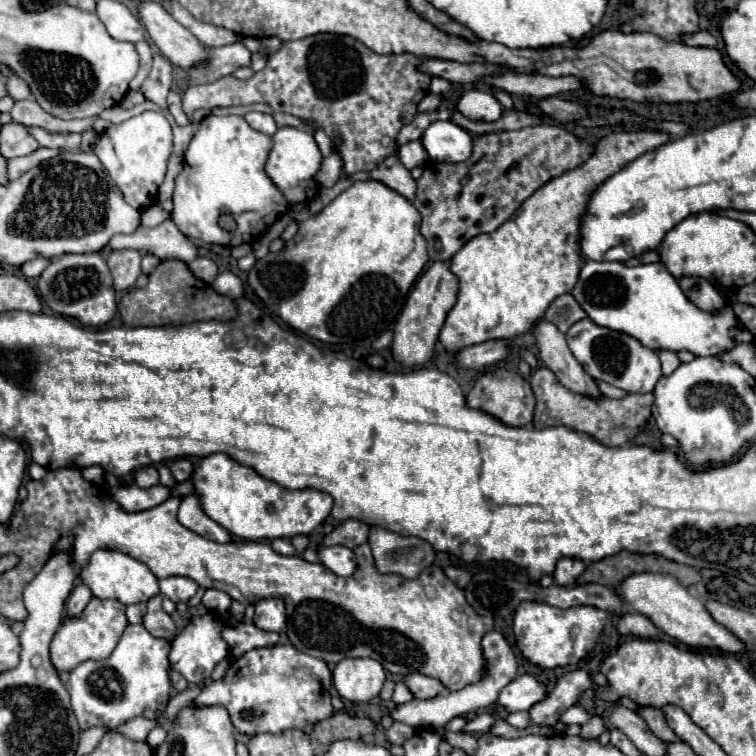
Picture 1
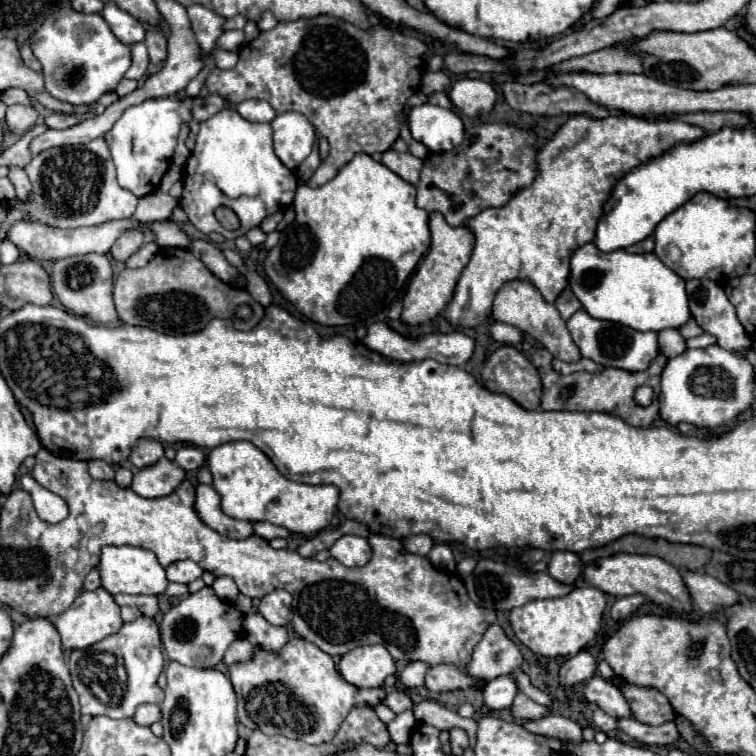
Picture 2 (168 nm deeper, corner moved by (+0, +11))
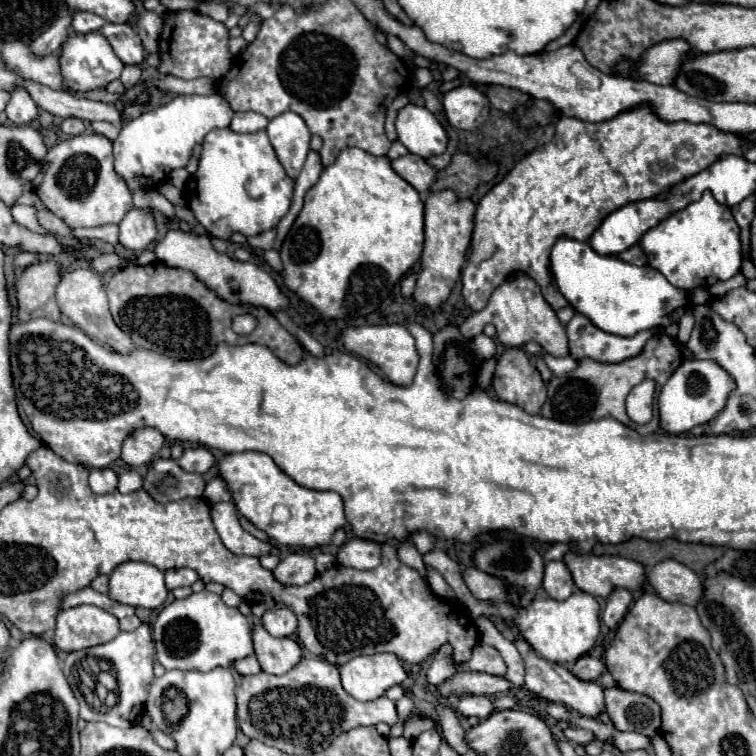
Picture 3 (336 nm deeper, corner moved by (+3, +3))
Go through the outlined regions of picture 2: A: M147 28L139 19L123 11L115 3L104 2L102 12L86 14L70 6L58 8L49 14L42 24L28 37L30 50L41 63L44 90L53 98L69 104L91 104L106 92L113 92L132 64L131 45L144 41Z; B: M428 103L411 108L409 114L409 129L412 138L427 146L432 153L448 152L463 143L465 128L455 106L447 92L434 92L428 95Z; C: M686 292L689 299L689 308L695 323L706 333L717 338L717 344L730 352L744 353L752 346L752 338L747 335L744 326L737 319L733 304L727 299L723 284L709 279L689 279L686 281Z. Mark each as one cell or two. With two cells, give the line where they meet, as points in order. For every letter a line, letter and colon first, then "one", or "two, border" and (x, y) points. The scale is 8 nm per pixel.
A: two, border (100, 13), (108, 27), (123, 42), (130, 45)
B: two, border (428, 103), (430, 102), (455, 111)
C: one

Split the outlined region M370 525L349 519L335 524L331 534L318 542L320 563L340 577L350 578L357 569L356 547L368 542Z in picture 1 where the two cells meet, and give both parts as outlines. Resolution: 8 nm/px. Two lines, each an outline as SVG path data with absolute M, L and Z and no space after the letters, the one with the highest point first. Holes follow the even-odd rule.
M349 519L345 522L335 524L331 534L321 537L323 541L318 542L318 547L331 547L334 545L344 545L351 550L356 550L356 547L368 542L370 525Z
M344 545L317 547L320 563L340 577L350 578L357 569L356 552Z

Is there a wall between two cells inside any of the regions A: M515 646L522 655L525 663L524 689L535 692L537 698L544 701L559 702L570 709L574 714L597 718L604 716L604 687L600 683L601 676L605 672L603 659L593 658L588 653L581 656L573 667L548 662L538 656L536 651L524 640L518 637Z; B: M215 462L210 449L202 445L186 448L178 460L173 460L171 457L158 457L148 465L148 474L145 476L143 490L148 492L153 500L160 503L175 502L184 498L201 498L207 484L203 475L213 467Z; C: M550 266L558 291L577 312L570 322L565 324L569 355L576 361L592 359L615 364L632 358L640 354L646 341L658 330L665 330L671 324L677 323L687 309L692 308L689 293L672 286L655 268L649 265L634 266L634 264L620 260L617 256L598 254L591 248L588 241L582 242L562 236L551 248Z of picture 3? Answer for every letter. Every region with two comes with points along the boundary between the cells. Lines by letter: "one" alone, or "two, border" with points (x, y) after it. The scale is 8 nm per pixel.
A: two, border (570, 668), (581, 679), (599, 681)
B: two, border (177, 460), (185, 470), (195, 471), (202, 475)
C: two, border (577, 313), (583, 313), (597, 327), (618, 335), (628, 336), (640, 330), (658, 329)

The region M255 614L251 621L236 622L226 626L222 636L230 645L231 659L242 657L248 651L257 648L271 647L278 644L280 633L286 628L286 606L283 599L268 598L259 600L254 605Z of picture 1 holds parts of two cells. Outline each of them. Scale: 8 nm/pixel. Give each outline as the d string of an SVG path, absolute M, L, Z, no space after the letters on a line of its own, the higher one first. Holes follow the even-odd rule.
M268 598L254 605L253 619L256 627L268 632L281 632L286 628L286 606L283 599Z
M242 621L227 625L222 636L230 645L231 659L236 659L253 649L278 644L279 634L279 632L263 631L252 621Z

